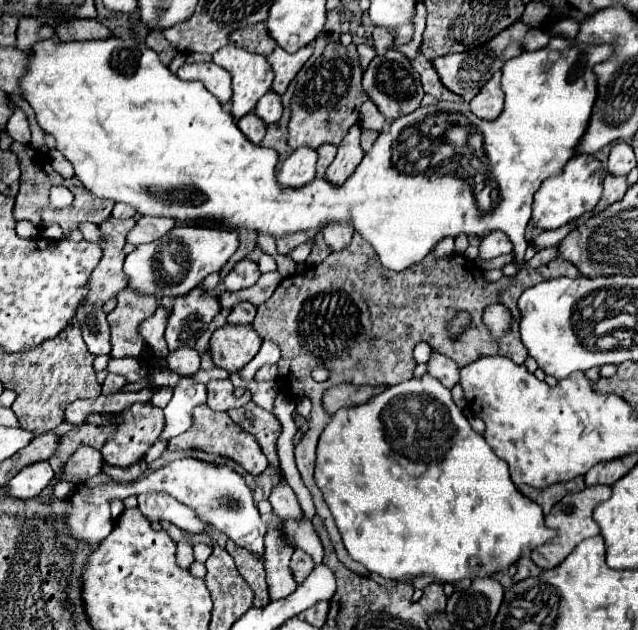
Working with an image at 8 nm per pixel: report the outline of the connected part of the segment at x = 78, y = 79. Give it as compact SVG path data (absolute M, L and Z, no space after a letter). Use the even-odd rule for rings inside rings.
M556 36L550 40L548 48L542 48L542 50L536 50L536 52L522 52L520 56L516 56L514 60L508 60L504 66L502 66L501 72L501 88L506 96L506 104L500 118L494 120L494 122L486 122L486 120L480 120L476 118L468 104L462 102L462 104L454 104L454 102L438 102L438 104L432 104L432 106L426 106L426 108L418 108L416 112L408 114L408 116L402 116L398 120L394 120L390 124L390 128L386 132L382 132L378 136L378 140L374 142L374 148L362 158L362 162L358 164L358 170L342 184L342 186L334 186L330 182L326 182L324 178L314 178L310 184L302 186L300 190L296 188L280 188L278 186L278 180L276 180L276 164L278 164L278 154L272 150L272 148L262 148L262 146L256 146L256 144L250 144L244 134L240 132L240 128L236 126L236 120L226 112L222 110L222 106L218 104L218 100L208 92L204 90L202 82L184 82L180 80L176 74L172 74L158 58L158 54L150 48L146 48L146 44L134 40L134 38L128 38L128 40L122 40L122 38L108 38L108 40L86 40L86 42L38 42L38 46L34 46L34 50L30 52L28 56L28 68L26 68L26 76L20 78L20 90L22 90L22 96L24 100L34 108L36 112L36 122L38 126L46 132L46 134L52 134L56 138L56 148L64 154L64 158L74 166L74 174L76 178L84 184L86 190L94 192L96 196L100 198L110 198L114 202L126 202L130 204L132 208L138 210L138 214L142 216L166 216L166 218L174 218L174 220L214 220L214 222L224 222L224 224L230 224L230 226L244 226L244 228L252 228L256 232L262 232L262 234L270 234L274 238L280 238L280 236L288 236L288 234L294 234L298 230L310 230L310 228L316 228L318 224L328 224L328 222L352 222L354 230L358 230L364 240L368 240L376 254L380 256L380 262L384 268L390 268L390 270L406 270L408 266L412 264L418 264L442 238L446 236L458 236L458 234L474 234L474 236L480 236L480 234L488 234L488 232L494 232L494 230L500 230L504 232L512 242L514 242L514 248L516 248L516 260L520 263L524 262L524 255L526 252L526 246L528 246L528 240L526 240L526 226L530 222L530 214L532 214L532 200L534 200L534 194L536 190L540 188L540 184L548 178L548 176L556 176L562 172L564 164L576 154L576 144L580 142L582 134L586 132L586 126L588 126L588 120L590 120L590 114L592 114L592 106L594 106L594 100L596 100L596 76L592 72L594 64L606 60L612 56L612 48L610 46L588 46L588 44L574 44L570 48L570 42ZM460 118L466 118L468 126L472 128L470 132L480 132L482 136L482 150L468 150L468 148L460 148L456 150L454 154L454 160L460 162L460 160L476 160L476 168L448 168L448 138L446 138L446 130L454 124L462 124ZM174 188L194 188L196 190L196 198L190 200L190 202L176 202L176 204L166 204L164 202L164 196L168 192L174 192ZM474 190L492 190L490 194L490 204L486 206L486 210L482 210L478 206L478 200L476 200L476 194Z

